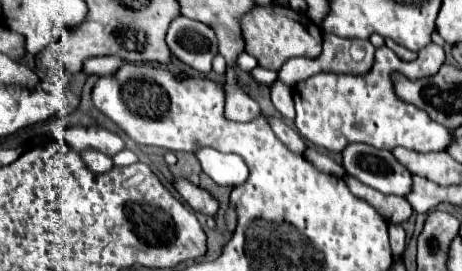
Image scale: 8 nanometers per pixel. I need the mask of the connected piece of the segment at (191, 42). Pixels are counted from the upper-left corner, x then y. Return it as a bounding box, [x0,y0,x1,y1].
[167,17,217,73]

